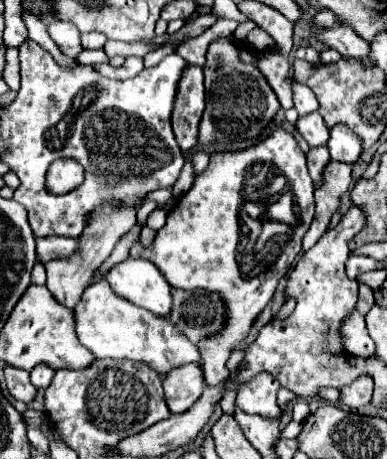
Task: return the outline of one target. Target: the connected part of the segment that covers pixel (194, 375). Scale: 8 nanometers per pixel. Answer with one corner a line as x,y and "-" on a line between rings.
198,363
178,367
164,375
164,393
170,413
184,413
188,411
204,391
204,375

